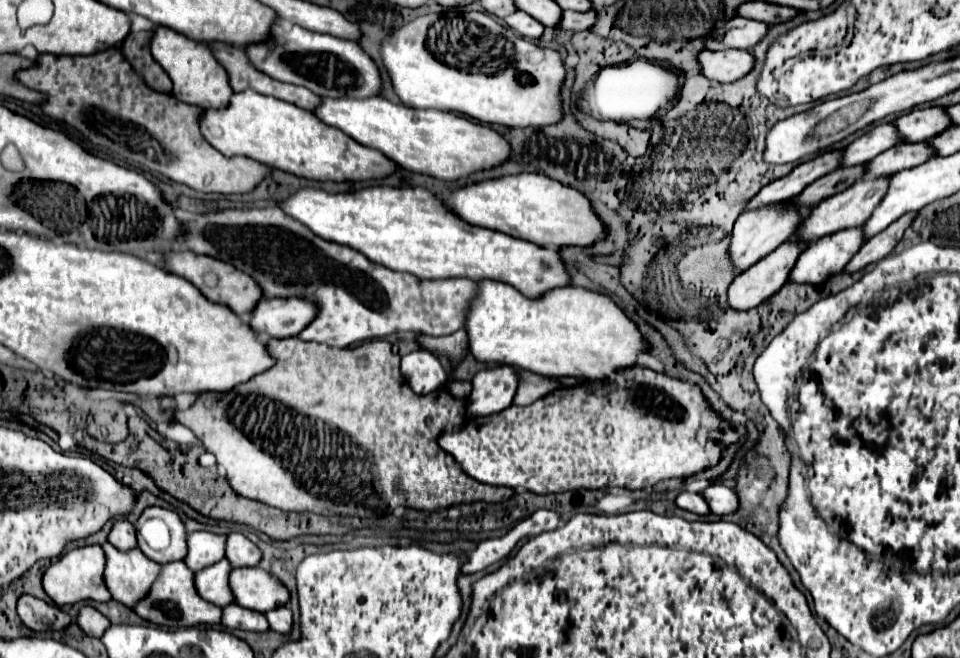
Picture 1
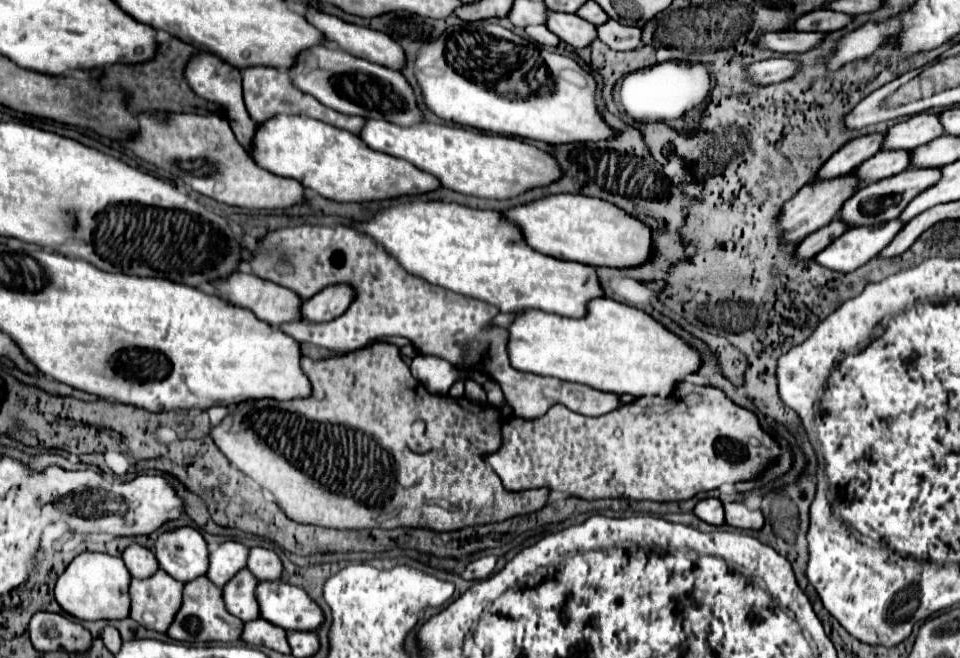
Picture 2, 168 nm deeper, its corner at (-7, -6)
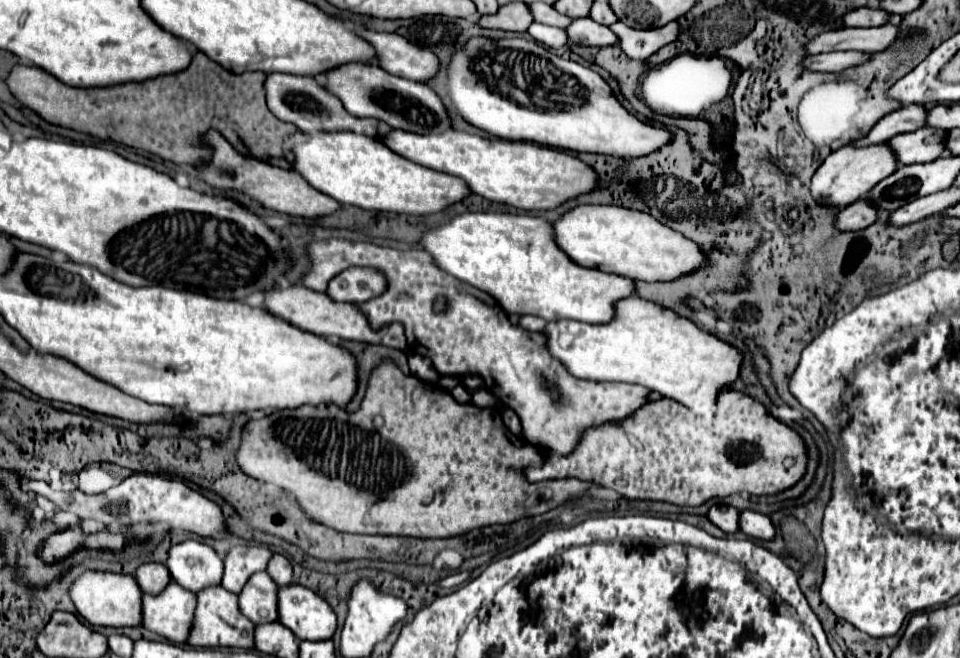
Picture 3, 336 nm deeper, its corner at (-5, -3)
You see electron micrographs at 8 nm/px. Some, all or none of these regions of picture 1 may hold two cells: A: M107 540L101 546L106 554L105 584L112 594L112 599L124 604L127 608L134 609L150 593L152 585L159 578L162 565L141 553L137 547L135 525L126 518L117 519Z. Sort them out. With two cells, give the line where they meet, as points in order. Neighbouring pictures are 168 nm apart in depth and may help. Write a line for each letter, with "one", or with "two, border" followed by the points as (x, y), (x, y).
A: two, border (107, 541), (121, 551), (136, 547)

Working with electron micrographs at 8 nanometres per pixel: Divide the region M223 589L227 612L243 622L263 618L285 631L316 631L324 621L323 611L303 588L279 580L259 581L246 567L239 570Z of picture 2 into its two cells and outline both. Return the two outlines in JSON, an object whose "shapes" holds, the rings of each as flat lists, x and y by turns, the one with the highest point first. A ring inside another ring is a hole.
{"shapes":[[[246,567,239,570,223,589,223,602,227,612,243,622,260,618,255,588,259,580]],[[279,580,259,581,255,588,260,617,285,631,316,631,324,621,323,611,303,588]]]}

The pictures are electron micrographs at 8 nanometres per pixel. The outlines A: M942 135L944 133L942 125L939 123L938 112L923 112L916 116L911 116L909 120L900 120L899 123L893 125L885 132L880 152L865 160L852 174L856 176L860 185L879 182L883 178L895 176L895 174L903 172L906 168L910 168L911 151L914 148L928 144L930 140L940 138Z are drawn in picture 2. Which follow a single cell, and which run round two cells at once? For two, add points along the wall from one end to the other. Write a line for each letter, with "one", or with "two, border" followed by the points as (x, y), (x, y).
A: two, border (880, 151), (891, 149), (906, 149), (910, 151)

